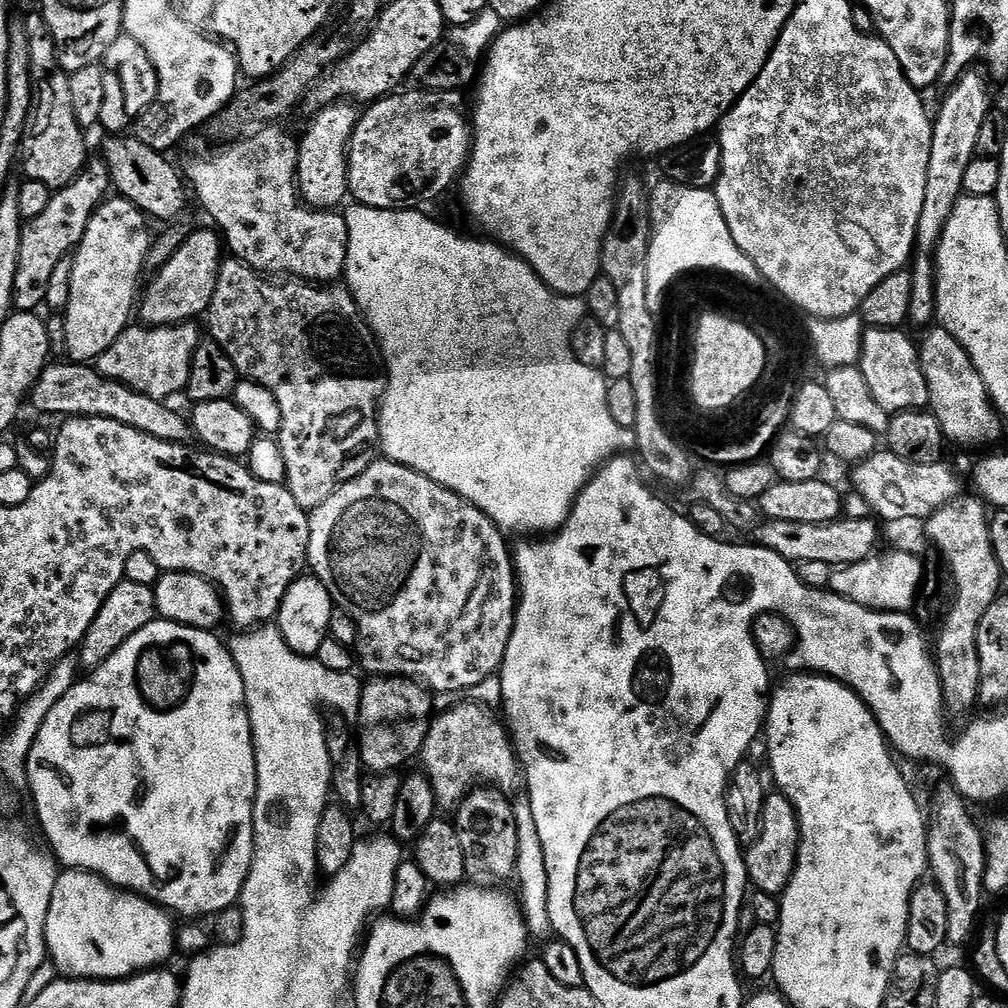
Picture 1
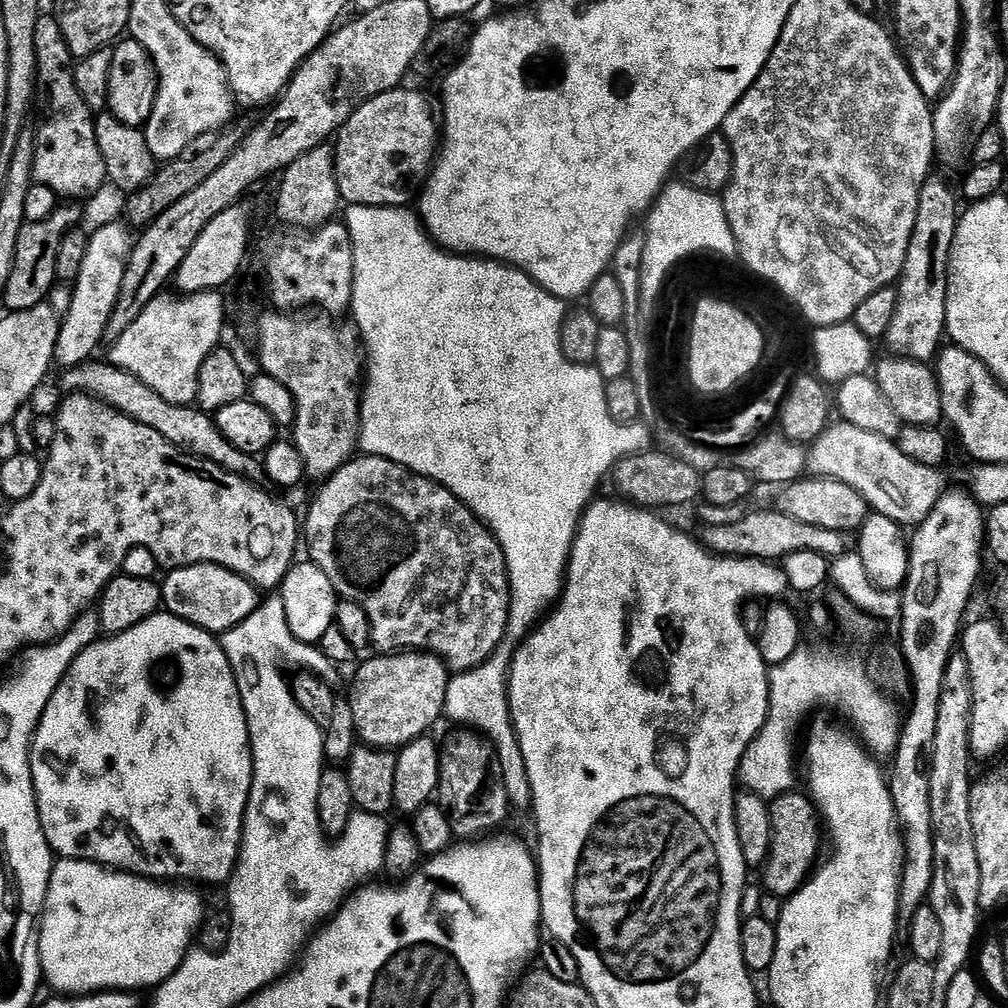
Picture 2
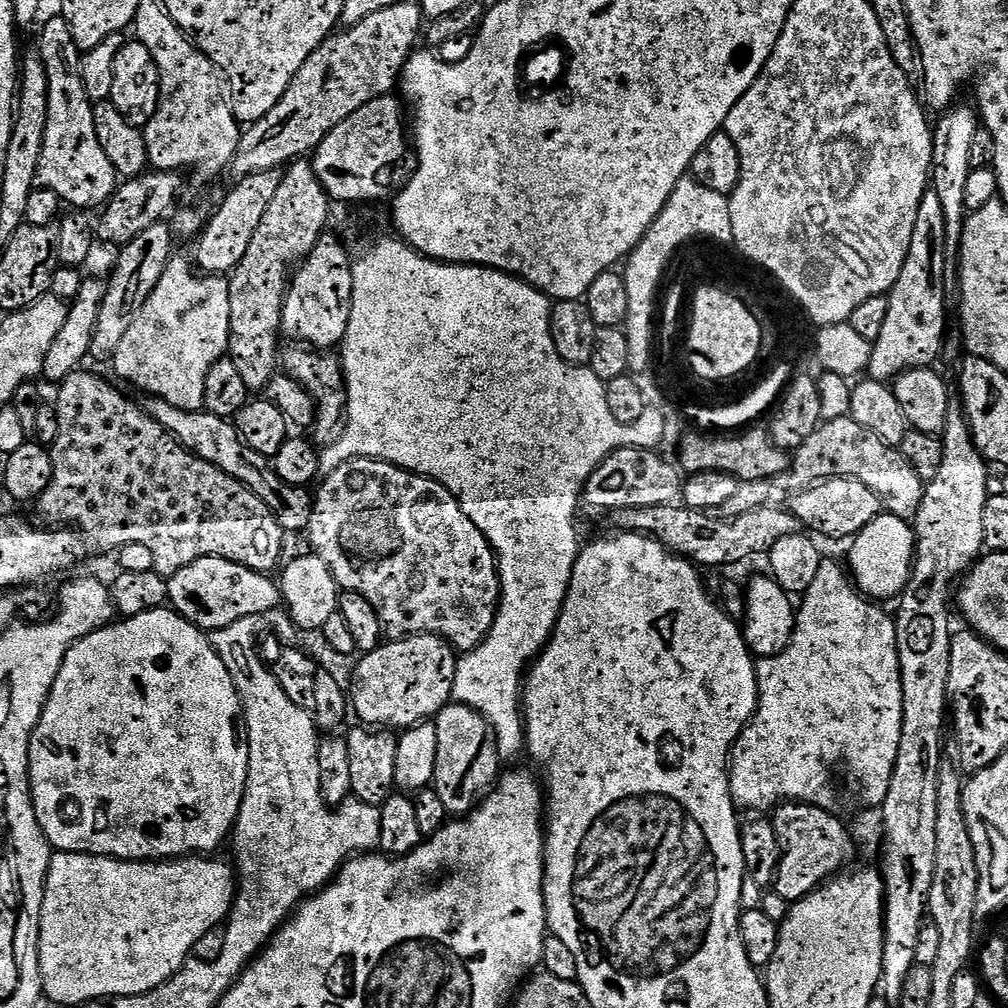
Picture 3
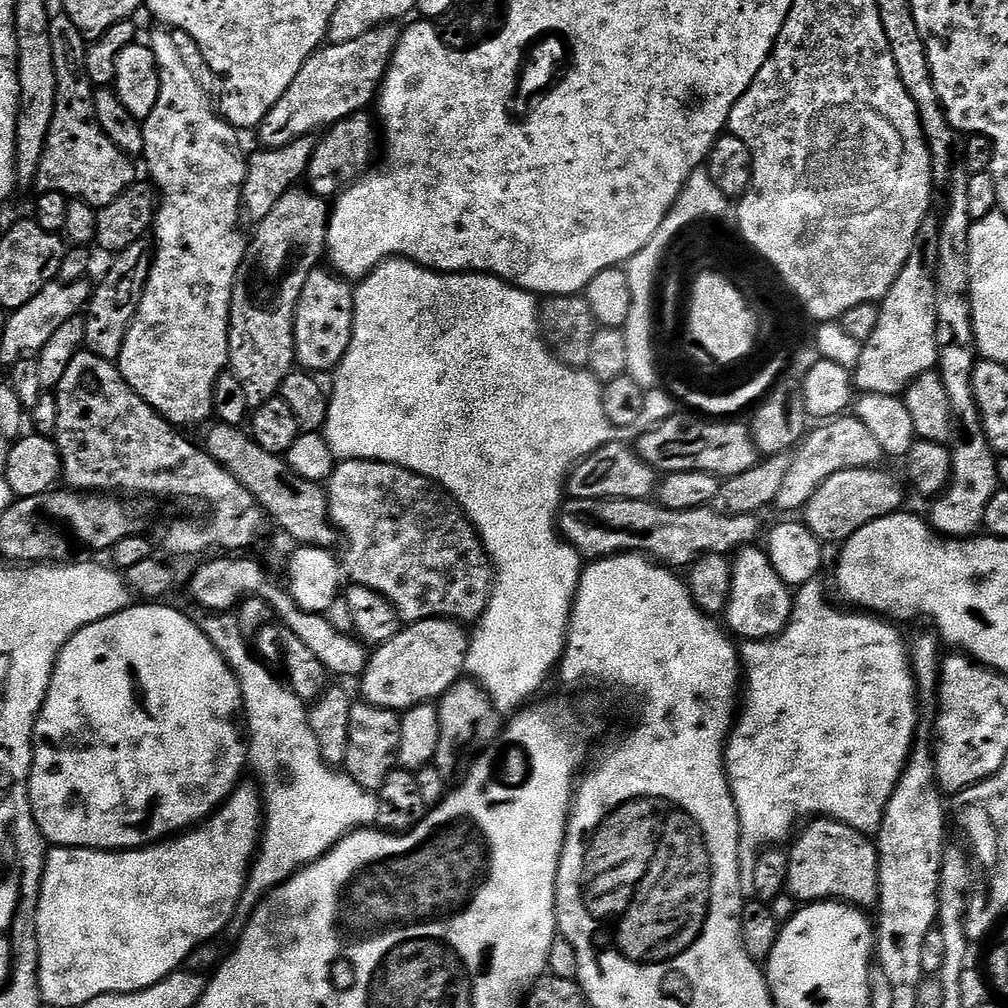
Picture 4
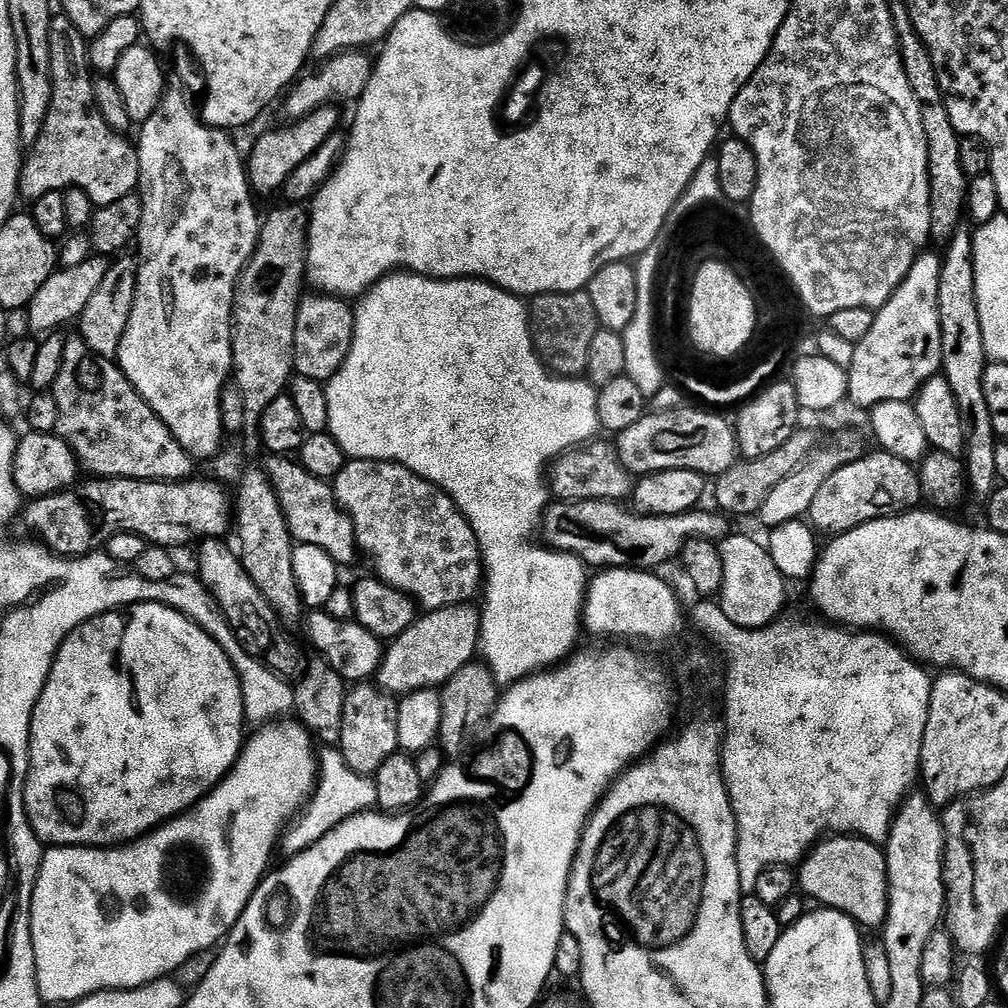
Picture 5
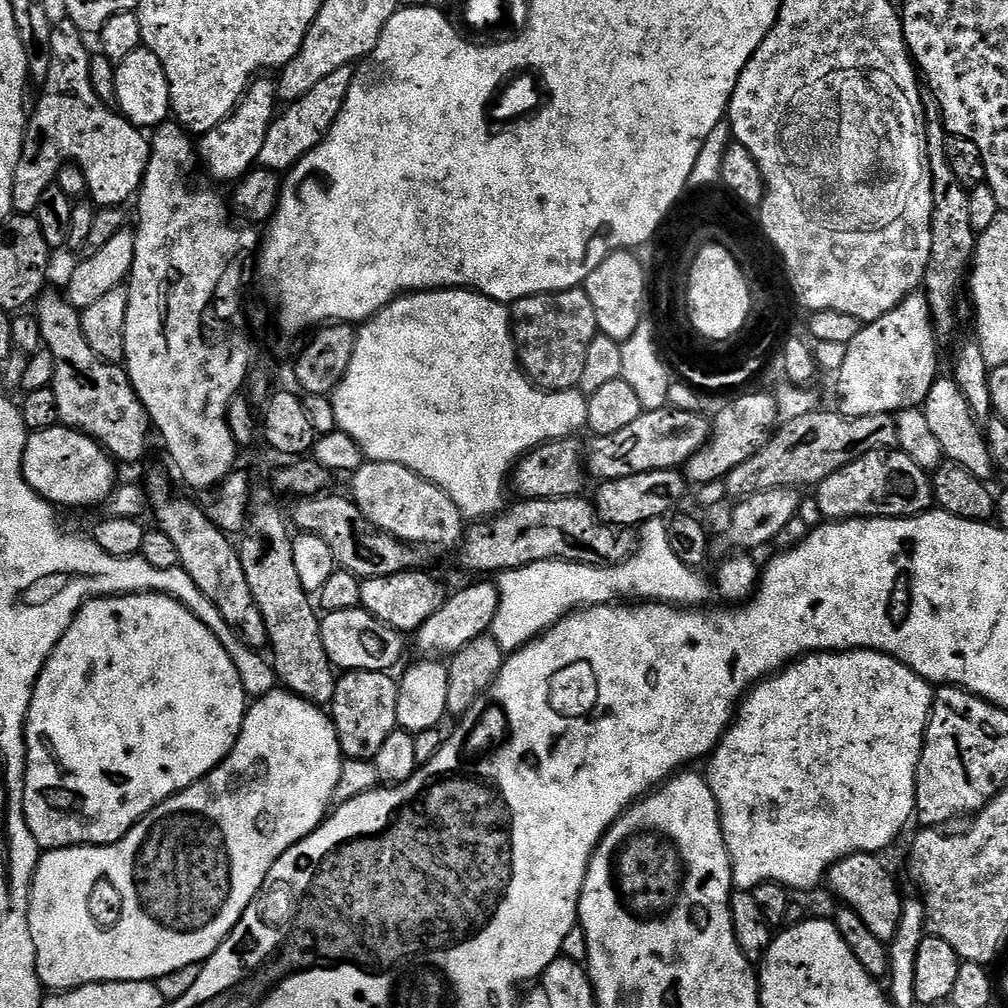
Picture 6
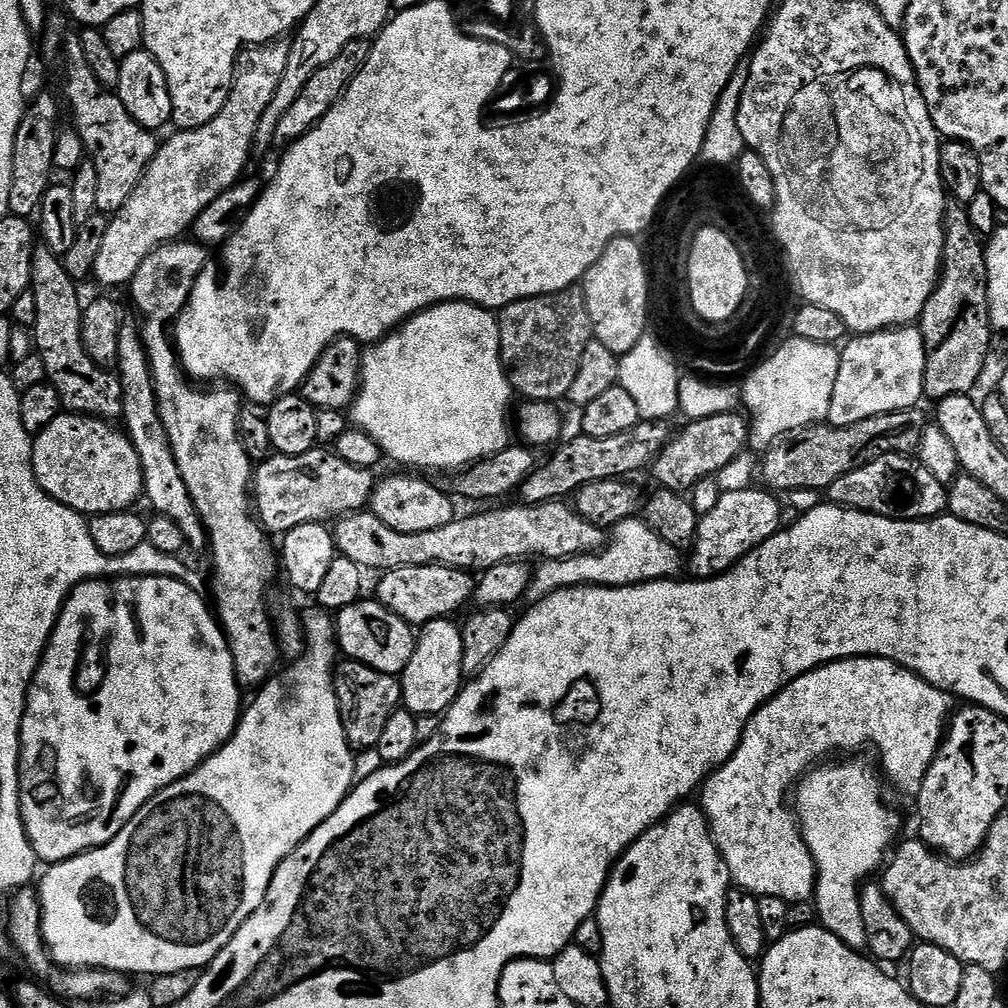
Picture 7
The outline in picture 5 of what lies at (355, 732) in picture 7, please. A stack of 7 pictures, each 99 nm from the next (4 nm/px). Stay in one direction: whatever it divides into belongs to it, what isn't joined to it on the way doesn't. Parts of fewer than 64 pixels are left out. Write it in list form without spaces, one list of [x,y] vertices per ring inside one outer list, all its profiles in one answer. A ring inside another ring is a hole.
[[[360,682],[347,689],[348,697],[342,706],[342,734],[338,750],[346,758],[346,766],[363,776],[375,777],[378,766],[400,748],[398,742],[398,710],[400,700],[391,692],[384,691],[376,682]]]

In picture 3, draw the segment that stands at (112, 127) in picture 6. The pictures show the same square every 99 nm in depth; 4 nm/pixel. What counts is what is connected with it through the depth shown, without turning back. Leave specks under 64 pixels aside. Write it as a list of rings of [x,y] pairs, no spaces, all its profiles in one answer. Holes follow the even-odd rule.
[[[53,14],[40,28],[38,51],[44,59],[48,79],[48,109],[46,110],[46,138],[42,138],[42,158],[38,158],[36,184],[54,190],[65,205],[76,210],[99,209],[108,203],[118,187],[118,177],[110,158],[94,134],[93,101],[82,86],[82,78],[74,63],[82,53],[70,34],[70,26],[63,16]]]

